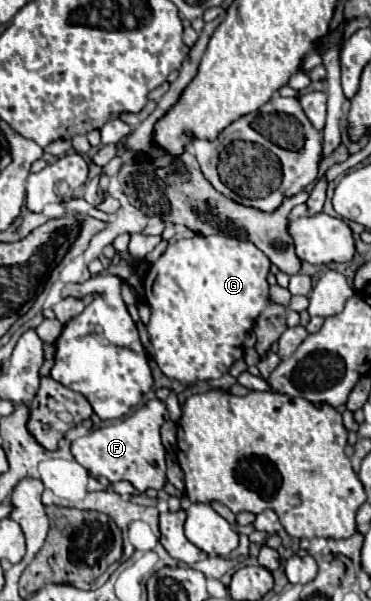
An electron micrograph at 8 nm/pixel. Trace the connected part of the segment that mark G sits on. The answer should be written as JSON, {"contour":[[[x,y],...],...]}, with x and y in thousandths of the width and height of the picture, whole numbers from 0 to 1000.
{"contour":[[[531,389],[509,399],[477,399],[456,406],[445,423],[407,439],[391,459],[391,493],[407,512],[396,549],[418,599],[445,626],[493,639],[526,639],[531,632],[596,629],[617,619],[623,606],[655,592],[655,566],[725,499],[725,446],[725,429],[687,406],[644,403],[596,389]]]}

